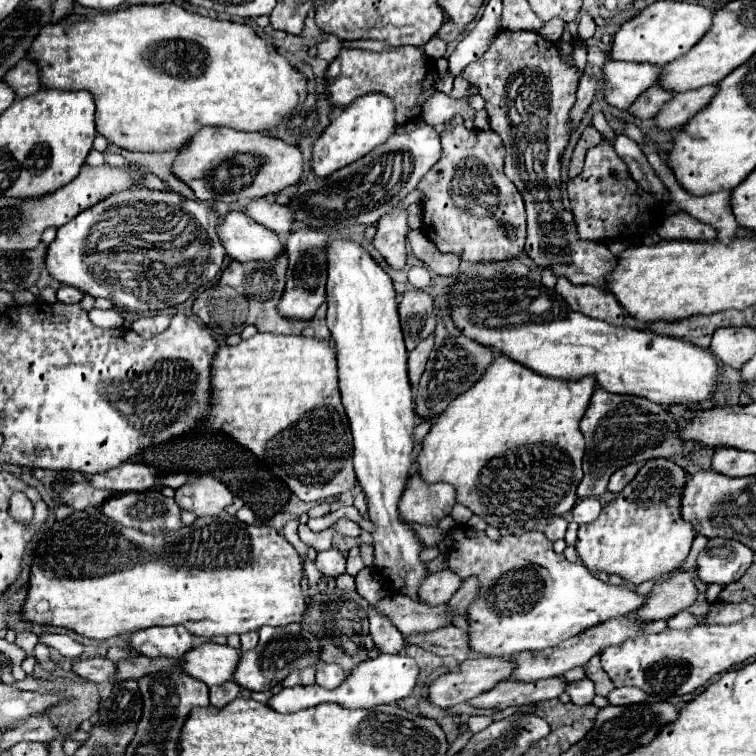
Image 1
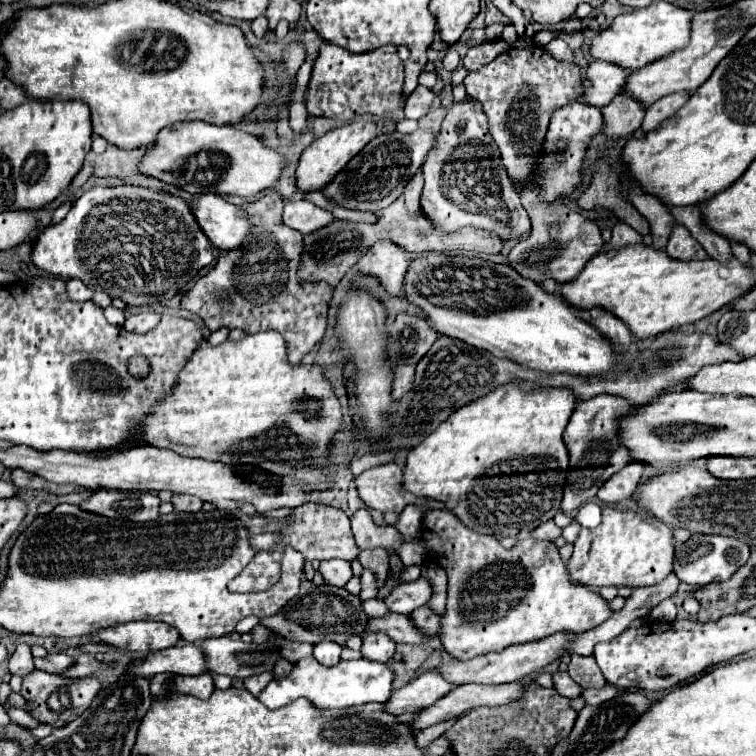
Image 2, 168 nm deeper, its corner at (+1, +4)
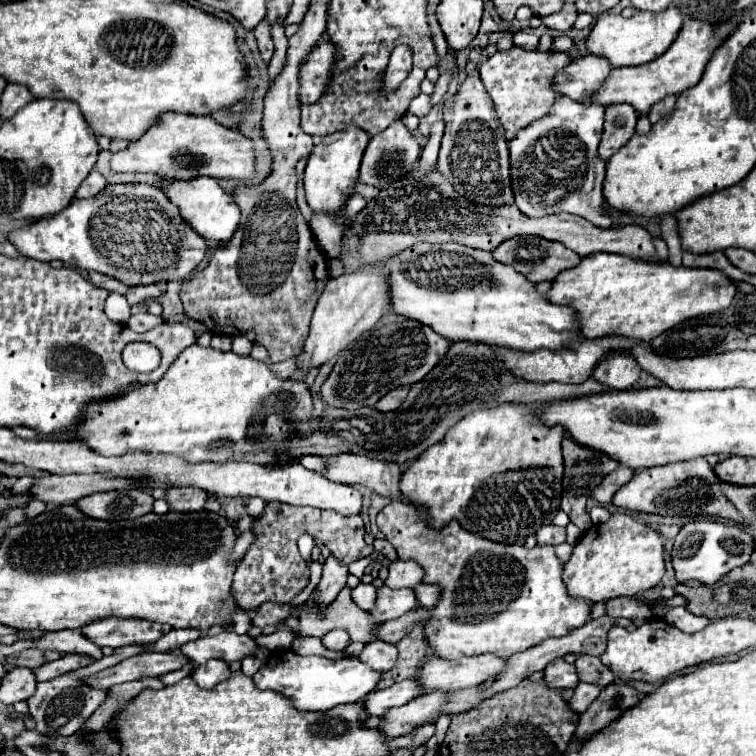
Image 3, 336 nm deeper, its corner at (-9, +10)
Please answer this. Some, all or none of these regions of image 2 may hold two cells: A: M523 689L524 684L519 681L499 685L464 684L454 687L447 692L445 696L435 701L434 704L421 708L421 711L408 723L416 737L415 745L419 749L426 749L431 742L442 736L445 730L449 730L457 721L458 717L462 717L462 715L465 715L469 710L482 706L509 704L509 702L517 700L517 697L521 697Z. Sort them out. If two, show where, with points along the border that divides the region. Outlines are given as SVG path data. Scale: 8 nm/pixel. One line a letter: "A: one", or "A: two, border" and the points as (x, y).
A: two, border (456, 719), (454, 717), (440, 721), (419, 729), (414, 733)

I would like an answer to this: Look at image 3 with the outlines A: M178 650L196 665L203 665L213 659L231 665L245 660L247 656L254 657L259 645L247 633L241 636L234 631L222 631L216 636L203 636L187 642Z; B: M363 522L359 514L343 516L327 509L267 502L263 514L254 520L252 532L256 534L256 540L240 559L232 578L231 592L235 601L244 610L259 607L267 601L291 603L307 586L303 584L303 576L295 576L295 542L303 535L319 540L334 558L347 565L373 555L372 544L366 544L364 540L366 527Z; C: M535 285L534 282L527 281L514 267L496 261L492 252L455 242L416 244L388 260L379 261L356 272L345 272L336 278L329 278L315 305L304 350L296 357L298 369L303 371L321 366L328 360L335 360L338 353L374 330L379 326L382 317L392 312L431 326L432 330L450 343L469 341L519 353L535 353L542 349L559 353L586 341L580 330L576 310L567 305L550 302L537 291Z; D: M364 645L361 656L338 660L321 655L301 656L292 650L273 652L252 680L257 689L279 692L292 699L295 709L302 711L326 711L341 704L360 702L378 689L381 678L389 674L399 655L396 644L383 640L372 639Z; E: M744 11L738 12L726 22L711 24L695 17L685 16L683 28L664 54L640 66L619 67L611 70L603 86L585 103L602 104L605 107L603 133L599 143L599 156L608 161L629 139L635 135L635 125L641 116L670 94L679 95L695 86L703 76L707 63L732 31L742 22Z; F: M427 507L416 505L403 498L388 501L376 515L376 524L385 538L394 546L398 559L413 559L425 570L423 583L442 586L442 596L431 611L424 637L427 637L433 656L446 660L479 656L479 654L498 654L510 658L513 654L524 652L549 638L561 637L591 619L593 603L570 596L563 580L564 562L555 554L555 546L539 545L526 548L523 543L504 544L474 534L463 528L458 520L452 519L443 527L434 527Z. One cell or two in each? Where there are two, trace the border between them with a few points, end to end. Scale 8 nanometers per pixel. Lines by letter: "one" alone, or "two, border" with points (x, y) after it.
A: one
B: one
C: two, border (387, 260), (390, 273), (390, 302), (393, 311)
D: two, border (359, 657), (360, 660), (364, 661), (372, 669), (377, 669), (384, 674)
E: two, border (605, 107), (609, 103), (626, 102), (640, 114)
F: one

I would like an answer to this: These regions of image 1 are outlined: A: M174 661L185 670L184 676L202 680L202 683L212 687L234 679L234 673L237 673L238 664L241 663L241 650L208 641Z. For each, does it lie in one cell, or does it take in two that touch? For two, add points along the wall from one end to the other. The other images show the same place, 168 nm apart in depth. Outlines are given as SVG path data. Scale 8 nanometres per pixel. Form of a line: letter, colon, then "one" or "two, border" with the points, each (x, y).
A: one

